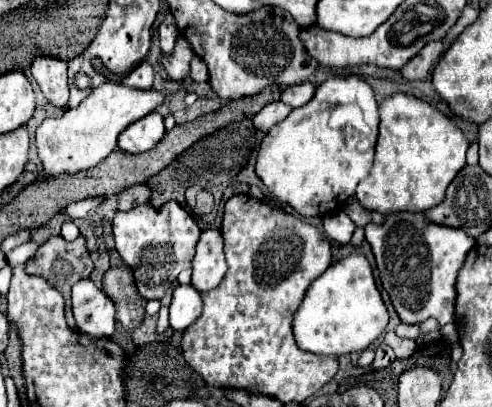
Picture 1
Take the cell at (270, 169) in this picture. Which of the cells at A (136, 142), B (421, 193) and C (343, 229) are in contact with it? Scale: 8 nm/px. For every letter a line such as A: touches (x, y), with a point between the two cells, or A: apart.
A: apart
B: touches (374, 150)
C: touches (332, 211)

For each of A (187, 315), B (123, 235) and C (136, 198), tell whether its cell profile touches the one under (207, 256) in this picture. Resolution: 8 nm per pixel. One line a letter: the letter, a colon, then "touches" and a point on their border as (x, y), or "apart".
A: touches (195, 288)
B: touches (195, 249)
C: apart

